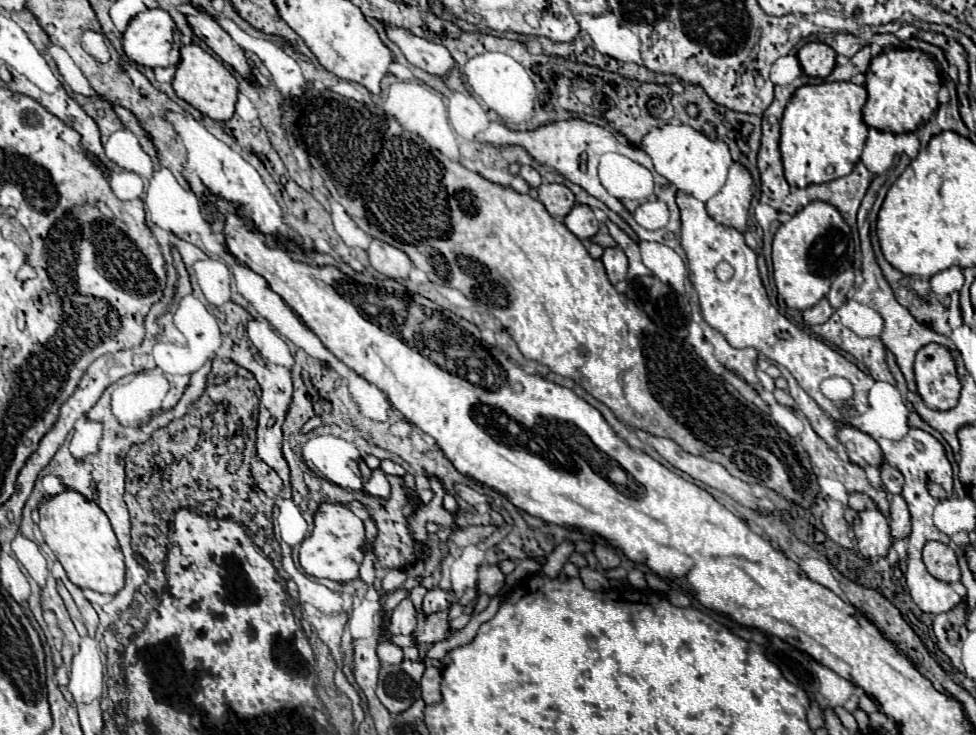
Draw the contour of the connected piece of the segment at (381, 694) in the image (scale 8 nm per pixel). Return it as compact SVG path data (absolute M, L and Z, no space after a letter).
M404 658L400 664L380 668L376 696L380 702L394 714L404 712L410 708L414 700L420 698L420 678L426 670L426 658L422 660L408 660Z

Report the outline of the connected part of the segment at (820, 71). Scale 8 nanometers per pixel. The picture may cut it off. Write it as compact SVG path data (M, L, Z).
M808 42L796 56L802 70L814 78L826 78L836 66L836 52L826 42Z

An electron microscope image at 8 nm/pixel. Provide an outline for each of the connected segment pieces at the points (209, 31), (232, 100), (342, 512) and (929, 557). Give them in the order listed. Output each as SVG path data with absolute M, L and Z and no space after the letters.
M198 8L196 14L186 16L186 22L192 28L192 32L200 40L204 40L224 62L228 62L242 76L250 76L252 68L246 62L246 56L244 56L242 48L230 38L230 34L216 22L216 18L212 14Z
M196 44L182 46L180 54L182 54L182 62L176 66L176 76L172 80L174 92L190 106L200 110L204 116L212 120L230 120L234 116L234 106L238 98L236 78L226 70L226 66L220 60L216 60Z
M322 502L314 514L314 530L300 546L300 566L314 578L356 580L364 560L364 522L350 510L348 504Z
M926 542L922 550L924 564L932 576L944 582L958 582L960 580L960 568L956 560L956 552L942 544L942 542Z

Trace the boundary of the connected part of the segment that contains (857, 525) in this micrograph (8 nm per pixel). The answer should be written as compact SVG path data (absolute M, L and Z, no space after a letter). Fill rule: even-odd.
M876 506L858 512L852 530L858 540L858 548L866 558L886 556L888 548L892 546L888 520Z

